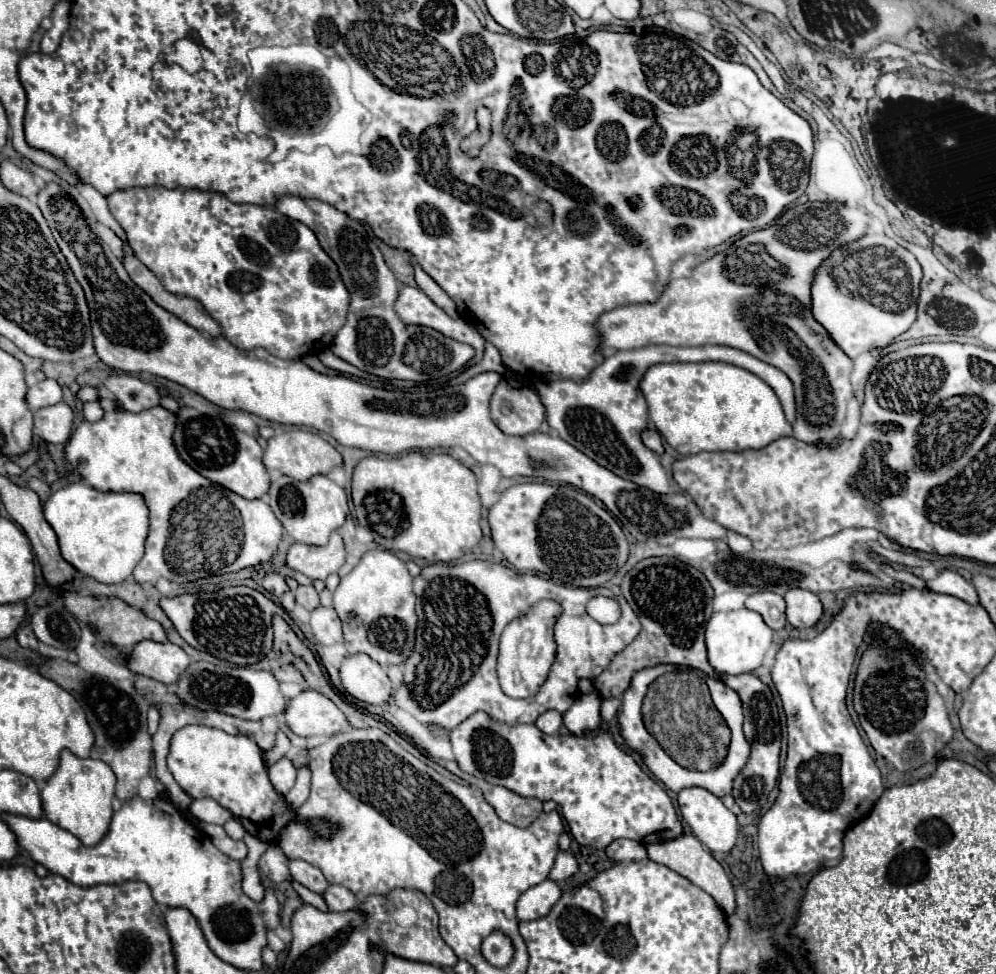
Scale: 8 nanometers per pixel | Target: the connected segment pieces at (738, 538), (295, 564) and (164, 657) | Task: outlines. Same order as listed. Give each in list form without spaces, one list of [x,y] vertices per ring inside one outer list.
[[[727,531],[727,545],[735,553],[745,553],[745,551],[751,551],[753,549],[751,541],[747,537],[735,533],[735,531]]]
[[[335,531],[325,547],[315,547],[315,545],[305,545],[305,543],[293,543],[287,551],[287,565],[311,579],[321,579],[325,581],[331,573],[337,573],[341,565],[345,563],[345,547],[341,535]]]
[[[139,641],[131,651],[127,651],[125,665],[135,675],[145,675],[165,685],[173,685],[191,659],[185,651],[173,643],[155,643],[155,641]]]

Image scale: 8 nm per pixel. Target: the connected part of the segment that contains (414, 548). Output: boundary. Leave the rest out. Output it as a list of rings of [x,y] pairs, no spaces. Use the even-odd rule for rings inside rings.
[[[405,453],[401,457],[365,457],[353,471],[353,505],[359,525],[373,531],[373,541],[385,549],[403,551],[411,557],[421,557],[429,563],[449,563],[461,559],[479,545],[483,533],[479,527],[481,503],[477,493],[477,479],[471,469],[449,455]]]

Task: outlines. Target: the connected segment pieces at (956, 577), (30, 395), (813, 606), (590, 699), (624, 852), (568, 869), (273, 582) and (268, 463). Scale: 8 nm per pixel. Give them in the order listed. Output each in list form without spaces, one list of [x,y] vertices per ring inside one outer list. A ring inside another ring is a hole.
[[[949,569],[941,571],[937,579],[927,581],[927,589],[935,591],[935,593],[945,593],[945,595],[959,597],[959,599],[963,599],[965,603],[971,603],[971,605],[979,603],[979,595],[977,595],[973,583],[969,583],[959,573],[949,571]]]
[[[45,379],[27,389],[27,405],[31,411],[37,411],[47,405],[55,405],[61,401],[61,387],[55,379]]]
[[[789,589],[785,593],[785,601],[787,601],[787,621],[797,629],[813,627],[823,615],[823,605],[819,597],[811,591]]]
[[[597,691],[589,693],[589,695],[581,695],[567,713],[563,713],[563,725],[573,733],[573,735],[589,735],[593,731],[597,731],[599,727],[599,705],[601,705],[601,697]]]
[[[615,839],[607,845],[605,849],[607,857],[617,861],[617,863],[631,863],[631,861],[641,861],[647,857],[645,845],[631,841],[631,839]]]
[[[559,851],[557,859],[555,859],[555,865],[553,865],[551,873],[549,873],[549,879],[551,881],[563,881],[563,879],[571,877],[575,871],[577,871],[575,857],[569,851]]]
[[[269,573],[269,575],[265,575],[263,581],[261,581],[261,587],[263,587],[267,593],[275,595],[275,597],[283,597],[283,593],[289,591],[285,579],[283,579],[279,573]]]
[[[293,429],[293,431],[287,431],[283,435],[275,435],[275,437],[269,439],[263,463],[269,471],[277,469],[277,471],[281,471],[283,475],[287,475],[291,479],[307,481],[313,475],[327,475],[333,467],[343,467],[343,457],[333,445],[329,445],[317,433]]]

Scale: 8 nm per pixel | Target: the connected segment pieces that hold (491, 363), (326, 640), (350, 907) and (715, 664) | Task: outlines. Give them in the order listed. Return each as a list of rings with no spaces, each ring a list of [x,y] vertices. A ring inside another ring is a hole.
[[[485,343],[485,355],[483,355],[481,363],[467,367],[463,373],[459,373],[459,375],[453,379],[453,383],[465,383],[467,379],[471,379],[471,377],[475,377],[475,375],[479,375],[479,373],[485,373],[485,371],[497,371],[497,373],[501,373],[501,375],[505,375],[505,377],[511,377],[511,375],[513,375],[513,373],[503,365],[497,347],[491,345],[491,343]]]
[[[327,607],[313,609],[311,611],[311,631],[313,631],[315,639],[323,645],[333,645],[333,643],[343,641],[341,621],[339,621],[335,609],[327,609]]]
[[[329,885],[327,891],[323,893],[323,899],[327,901],[327,905],[329,905],[331,911],[337,911],[337,913],[343,913],[343,911],[359,911],[359,901],[345,887]]]
[[[736,591],[736,611],[713,613],[705,625],[705,644],[709,651],[711,667],[721,675],[741,675],[751,673],[761,667],[765,653],[773,643],[773,631],[763,623],[763,617],[757,611],[745,607],[747,593]]]

